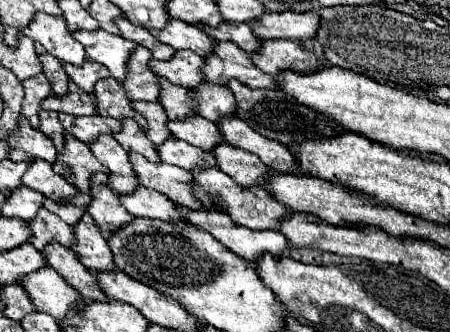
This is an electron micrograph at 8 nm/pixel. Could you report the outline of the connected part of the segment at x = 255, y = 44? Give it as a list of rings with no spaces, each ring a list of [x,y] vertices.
[[[224,21],[218,27],[202,27],[210,37],[216,37],[218,41],[232,41],[240,45],[242,49],[248,49],[250,53],[256,53],[262,49],[262,39],[254,35],[248,23],[228,23]]]

